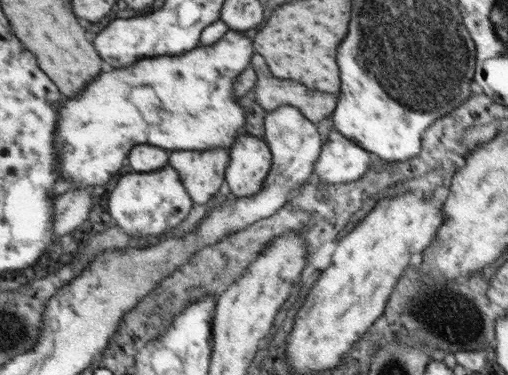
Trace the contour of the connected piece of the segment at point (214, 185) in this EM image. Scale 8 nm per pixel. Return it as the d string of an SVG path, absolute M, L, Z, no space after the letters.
M224 149L210 151L174 151L167 159L195 204L202 205L216 194L225 178L228 153Z

